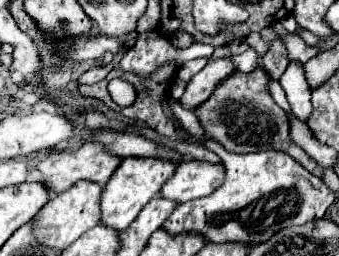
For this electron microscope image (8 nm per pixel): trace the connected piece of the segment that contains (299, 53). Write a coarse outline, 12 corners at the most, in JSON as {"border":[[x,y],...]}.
{"border":[[279,22],[272,28],[285,41],[290,62],[305,63],[320,52]]}

